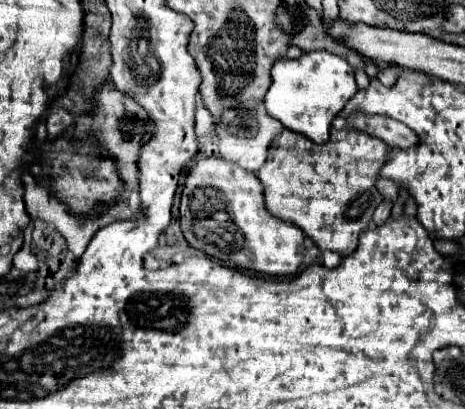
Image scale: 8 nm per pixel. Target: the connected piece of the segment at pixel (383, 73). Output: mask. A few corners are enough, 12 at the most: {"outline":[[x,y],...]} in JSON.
{"outline":[[386,64],[378,72],[384,86],[392,86],[400,74],[400,66]]}

